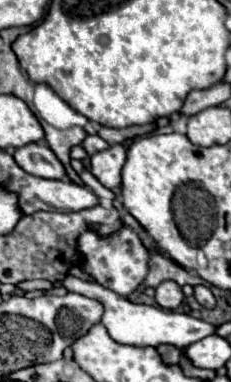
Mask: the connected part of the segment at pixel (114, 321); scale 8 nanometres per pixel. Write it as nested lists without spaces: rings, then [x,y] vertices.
[[[71,274],[63,276],[61,280],[61,286],[69,292],[77,292],[77,294],[83,294],[83,296],[89,296],[89,298],[97,298],[99,302],[103,302],[105,306],[105,314],[101,318],[101,324],[107,328],[109,336],[123,344],[123,346],[139,346],[139,348],[145,348],[145,346],[161,346],[161,344],[171,344],[179,350],[183,350],[185,346],[209,336],[215,332],[215,326],[199,320],[199,318],[193,318],[189,314],[181,314],[181,312],[169,312],[169,310],[163,310],[163,308],[155,308],[155,306],[145,306],[145,304],[133,304],[129,302],[127,298],[119,298],[115,292],[95,284],[95,282],[87,282],[87,280],[81,280],[81,278],[75,278]]]

